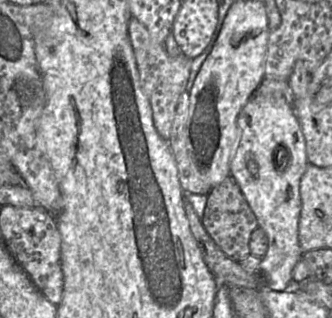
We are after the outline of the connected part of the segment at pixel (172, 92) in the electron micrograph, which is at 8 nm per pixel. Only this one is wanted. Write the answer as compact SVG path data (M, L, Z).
M130 18L128 34L139 71L140 83L151 105L154 127L161 138L169 140L176 107L189 79L192 59L186 56L171 57L164 44L153 39L146 26L136 18Z

